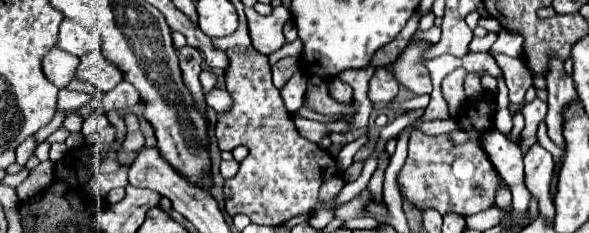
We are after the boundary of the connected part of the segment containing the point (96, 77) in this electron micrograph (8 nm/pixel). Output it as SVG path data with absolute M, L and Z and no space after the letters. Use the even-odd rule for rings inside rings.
M92 52L92 54L82 56L74 74L74 80L86 82L100 92L110 92L122 78L124 74L118 68L114 68L102 56L102 52Z

